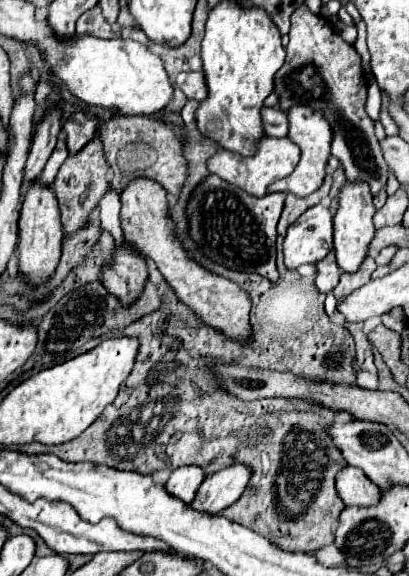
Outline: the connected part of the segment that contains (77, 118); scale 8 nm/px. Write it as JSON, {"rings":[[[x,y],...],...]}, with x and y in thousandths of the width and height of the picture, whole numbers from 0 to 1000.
{"rings":[[[186,191],[152,215],[152,226],[161,229],[161,250],[171,267],[186,267],[210,247],[220,247],[225,236],[235,236],[240,219],[230,219],[230,208],[220,208],[200,191]]]}

